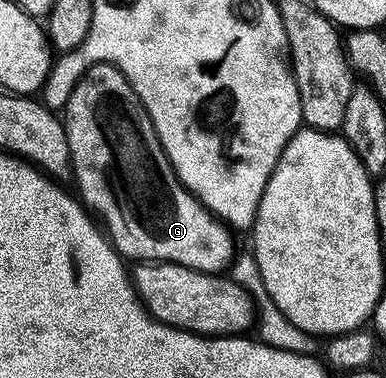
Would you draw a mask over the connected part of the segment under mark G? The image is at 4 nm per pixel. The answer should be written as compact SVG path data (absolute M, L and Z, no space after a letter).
M92 64L90 68L83 78L78 78L65 110L73 181L79 184L78 196L82 204L97 217L99 213L98 220L105 226L111 244L128 262L180 265L198 273L216 275L230 270L237 257L236 234L179 184L169 155L165 155L161 139L153 127L153 119L123 72L114 65Z

